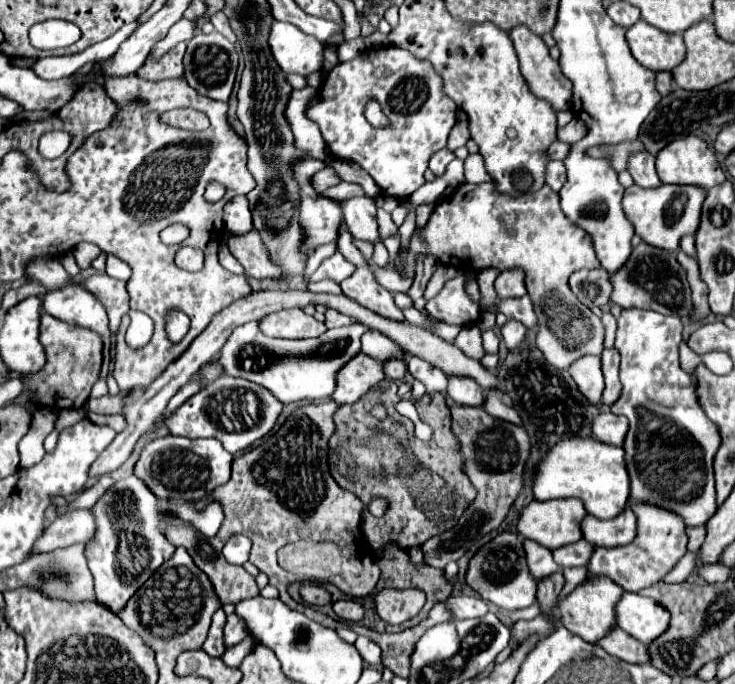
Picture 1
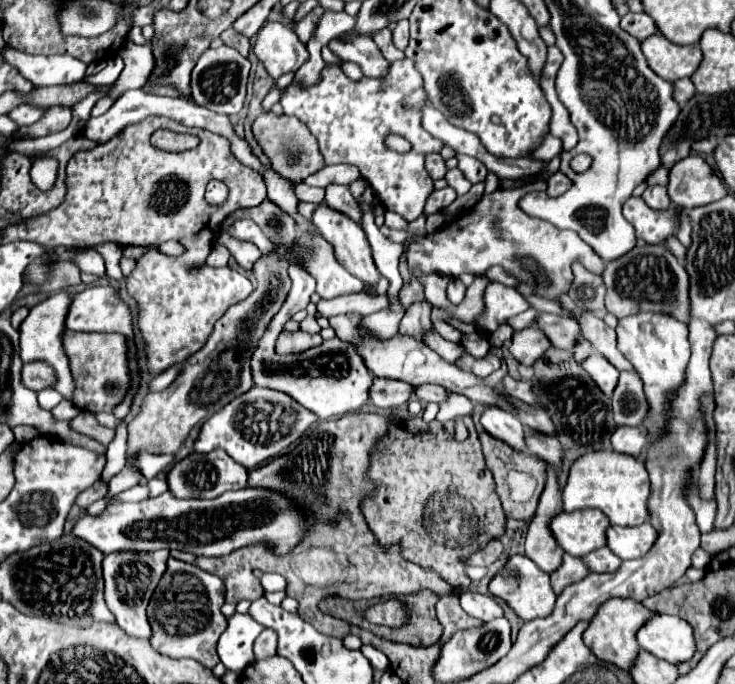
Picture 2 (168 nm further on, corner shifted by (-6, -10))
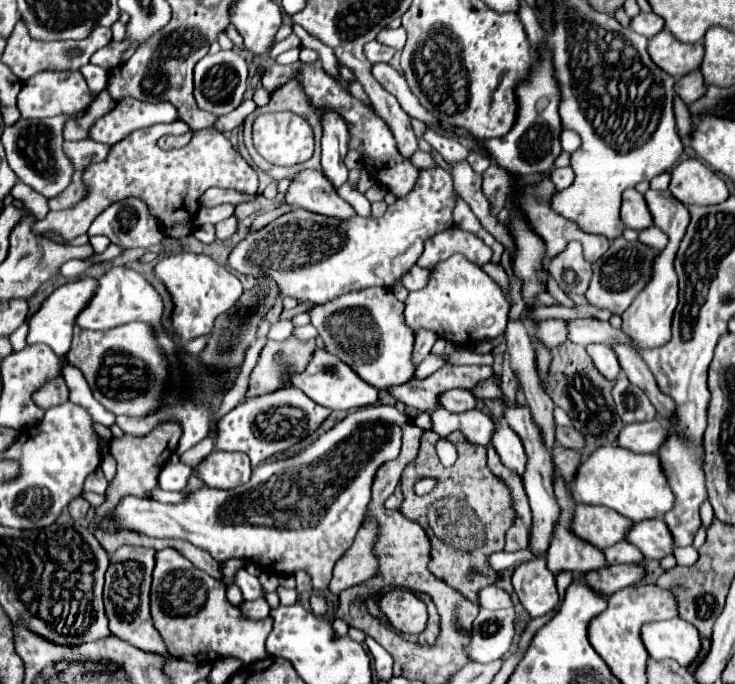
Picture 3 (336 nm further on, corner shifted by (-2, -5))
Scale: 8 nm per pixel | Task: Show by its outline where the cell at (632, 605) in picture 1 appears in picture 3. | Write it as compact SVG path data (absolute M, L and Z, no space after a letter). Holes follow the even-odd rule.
M680 617L646 623L642 627L642 641L652 659L674 659L682 667L688 667L702 647L698 629Z

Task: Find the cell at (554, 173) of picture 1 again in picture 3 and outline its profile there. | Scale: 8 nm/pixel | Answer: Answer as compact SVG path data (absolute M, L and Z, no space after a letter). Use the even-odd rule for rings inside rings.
M566 167L566 169L554 169L550 179L552 179L552 183L556 185L556 189L562 191L562 189L566 189L566 187L574 181L574 171L572 171L572 167Z

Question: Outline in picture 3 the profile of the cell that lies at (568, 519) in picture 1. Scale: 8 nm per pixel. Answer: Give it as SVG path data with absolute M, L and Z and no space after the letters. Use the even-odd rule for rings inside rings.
M578 505L574 515L574 533L578 533L578 537L586 537L586 541L600 549L608 549L624 541L632 525L634 521L608 507Z

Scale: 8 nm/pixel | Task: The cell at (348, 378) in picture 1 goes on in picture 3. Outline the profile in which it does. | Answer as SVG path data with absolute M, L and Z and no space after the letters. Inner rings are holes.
M444 365L422 381L414 379L414 381L408 381L408 383L398 385L388 391L396 401L402 401L404 405L414 407L418 411L432 413L438 407L438 397L444 391L448 391L448 389L468 389L470 391L484 379L492 377L492 373L494 373L492 367L486 367L486 365L482 365L482 367Z

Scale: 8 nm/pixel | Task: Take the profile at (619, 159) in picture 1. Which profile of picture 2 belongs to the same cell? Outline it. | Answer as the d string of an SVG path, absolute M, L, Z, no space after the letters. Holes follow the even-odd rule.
M660 166L656 168L655 172L646 178L646 184L648 186L654 186L654 184L663 184L667 186L668 184L668 169L664 168L664 166Z

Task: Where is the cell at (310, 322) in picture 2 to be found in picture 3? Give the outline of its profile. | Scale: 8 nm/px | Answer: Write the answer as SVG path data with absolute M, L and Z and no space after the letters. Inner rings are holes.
M290 319L288 321L282 321L282 323L276 323L268 331L268 339L272 339L272 341L284 341L284 339L290 337L292 329L294 329L294 325L292 325Z

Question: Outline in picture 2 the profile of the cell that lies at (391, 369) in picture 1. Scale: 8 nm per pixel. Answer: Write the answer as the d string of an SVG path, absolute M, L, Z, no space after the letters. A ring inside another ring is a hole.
M420 384L420 386L414 386L414 394L422 402L442 402L442 398L446 396L446 390L434 384Z

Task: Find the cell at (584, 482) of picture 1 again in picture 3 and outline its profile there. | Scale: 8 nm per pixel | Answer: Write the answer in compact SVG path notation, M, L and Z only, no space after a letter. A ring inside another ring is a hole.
M606 445L602 449L596 449L580 465L570 489L574 493L574 501L588 505L606 505L636 523L644 519L664 517L674 505L674 495L660 465L660 457L638 455L620 445Z

